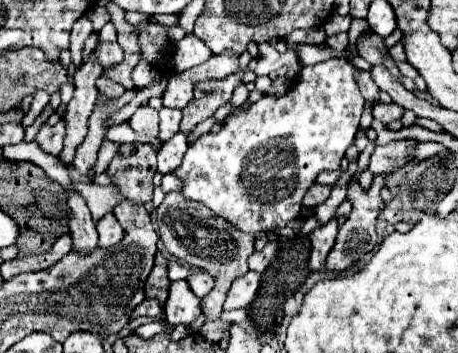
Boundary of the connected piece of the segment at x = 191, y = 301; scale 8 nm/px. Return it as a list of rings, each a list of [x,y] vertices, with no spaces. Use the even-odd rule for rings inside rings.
[[[185,280],[171,282],[169,286],[169,298],[165,302],[165,314],[169,324],[191,324],[199,314],[201,300],[191,294],[191,288]]]

